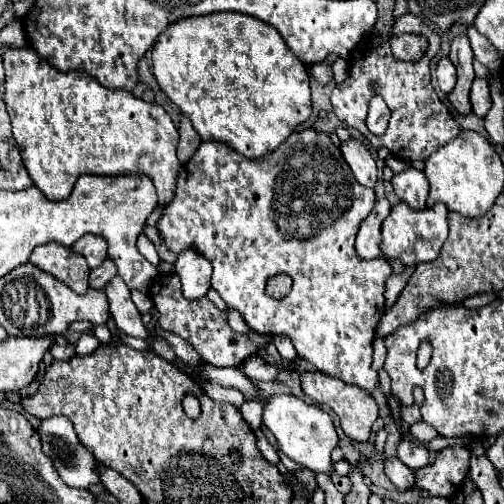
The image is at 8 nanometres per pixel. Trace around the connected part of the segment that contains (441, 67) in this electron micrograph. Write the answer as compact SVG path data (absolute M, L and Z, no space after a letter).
M441 58L437 64L437 80L439 80L439 88L449 94L455 88L455 66L449 58Z

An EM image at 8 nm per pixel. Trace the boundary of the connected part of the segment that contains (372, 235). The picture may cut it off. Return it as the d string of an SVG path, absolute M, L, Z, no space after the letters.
M379 198L375 202L373 212L361 222L361 228L359 228L359 234L355 240L355 250L363 260L385 256L385 254L381 254L381 224L389 212L391 212L389 200Z

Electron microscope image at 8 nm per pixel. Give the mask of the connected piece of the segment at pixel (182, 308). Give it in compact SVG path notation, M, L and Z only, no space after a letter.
M175 274L157 276L149 288L149 296L151 296L155 308L159 310L159 326L165 332L177 334L185 342L189 342L199 352L199 356L211 366L217 366L217 368L237 366L245 358L249 358L257 348L265 348L267 342L271 342L269 336L263 336L257 332L249 332L249 334L235 332L227 322L227 314L217 310L209 298L187 300L181 292L181 282Z

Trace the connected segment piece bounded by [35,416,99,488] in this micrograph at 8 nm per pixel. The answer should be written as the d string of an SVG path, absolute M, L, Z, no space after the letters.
M59 416L59 426L53 424L53 418L43 418L39 428L35 428L39 438L41 438L41 446L43 452L53 460L53 466L57 468L59 476L65 480L67 486L75 486L75 488L89 488L91 484L99 482L99 472L97 466L99 462L95 460L95 456L79 442L73 424L69 422L69 418Z

